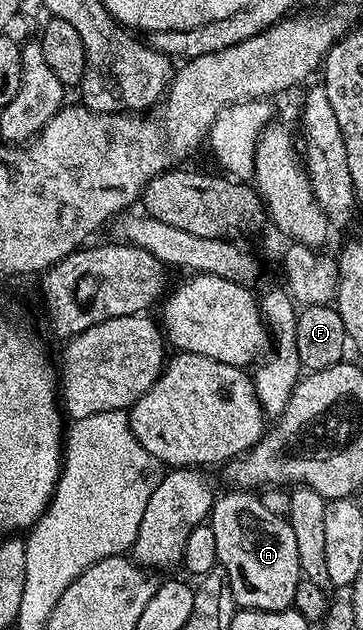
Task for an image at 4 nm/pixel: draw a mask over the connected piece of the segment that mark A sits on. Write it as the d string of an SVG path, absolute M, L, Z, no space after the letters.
M230 489L227 495L219 494L214 500L214 508L211 509L208 516L208 525L212 533L216 533L216 553L218 554L218 566L226 568L226 587L230 592L230 598L239 608L256 609L257 611L284 611L294 606L296 597L296 585L304 578L300 569L300 552L296 549L296 537L292 533L292 525L289 519L271 513L264 509L261 498L257 494L251 493L246 489Z

